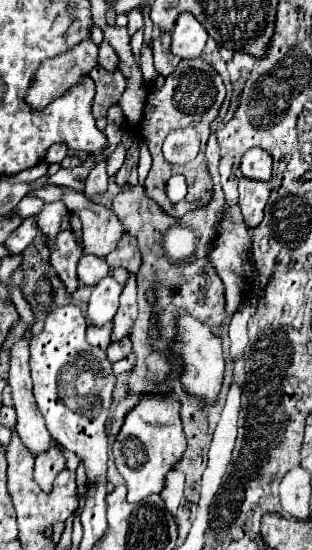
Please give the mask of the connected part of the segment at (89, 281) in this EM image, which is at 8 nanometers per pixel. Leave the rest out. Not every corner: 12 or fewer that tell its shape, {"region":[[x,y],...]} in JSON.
{"region":[[84,254],[78,264],[78,278],[94,286],[110,274],[104,258]]}

